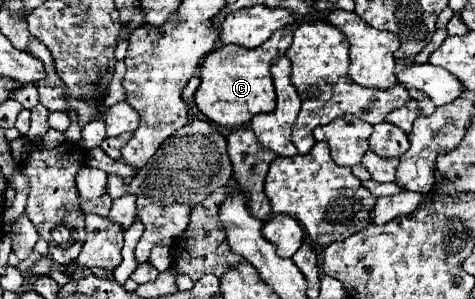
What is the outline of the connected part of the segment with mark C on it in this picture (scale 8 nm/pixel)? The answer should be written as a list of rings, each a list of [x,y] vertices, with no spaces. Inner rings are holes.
[[[280,28],[258,48],[242,48],[236,44],[222,46],[212,50],[202,66],[200,66],[200,80],[198,92],[194,94],[198,110],[216,126],[226,130],[236,130],[248,126],[252,116],[262,112],[272,112],[276,108],[276,92],[274,82],[270,76],[270,66],[278,56],[282,56],[288,46],[292,44],[292,30]]]

